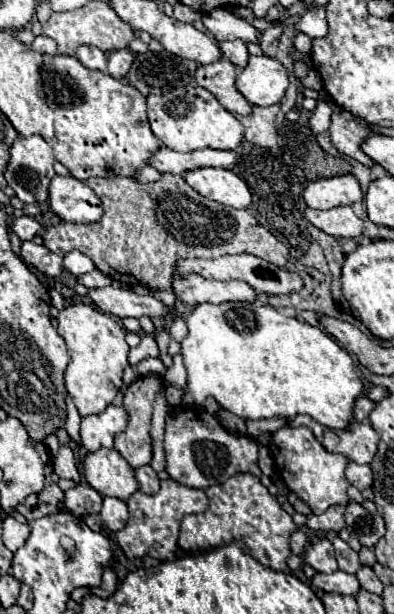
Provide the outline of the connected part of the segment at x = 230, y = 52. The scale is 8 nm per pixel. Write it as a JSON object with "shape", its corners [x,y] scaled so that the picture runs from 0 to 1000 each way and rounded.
{"shape":[[[571,65],[571,68],[556,68],[556,81],[561,81],[566,94],[586,98],[607,111],[617,111],[627,104],[632,85],[627,85],[622,68],[612,68],[612,65]]]}

